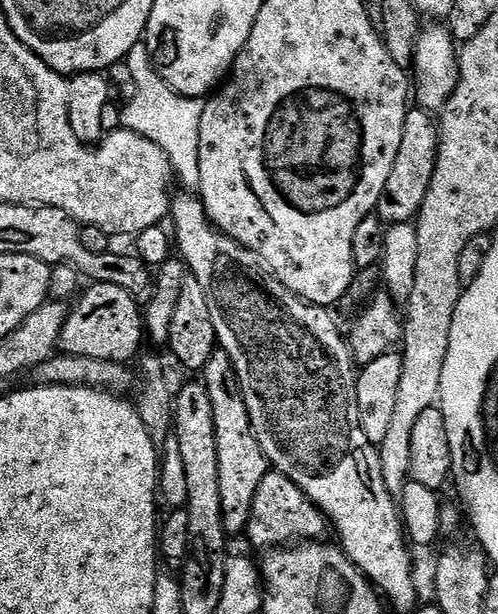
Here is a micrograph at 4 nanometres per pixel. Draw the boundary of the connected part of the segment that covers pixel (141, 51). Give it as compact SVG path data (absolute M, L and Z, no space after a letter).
M142 41L136 44L127 58L131 73L137 85L137 91L123 113L122 126L135 133L146 135L158 135L157 133L169 133L173 139L179 138L179 151L183 155L191 157L200 154L201 127L205 101L200 98L182 97L172 88L154 69L151 60L151 47L148 42Z

